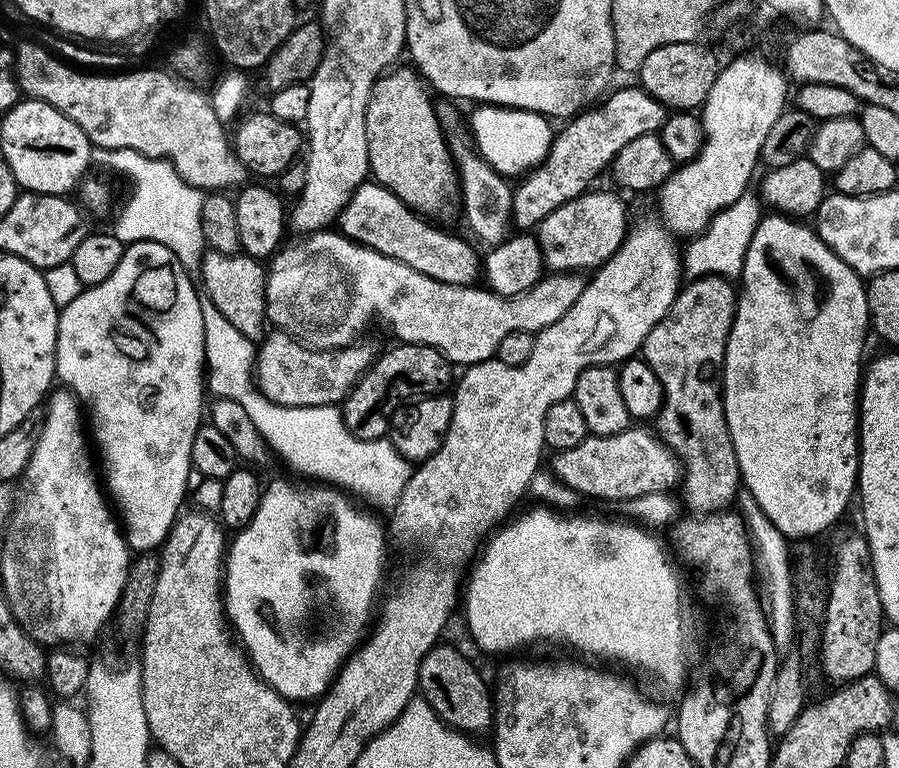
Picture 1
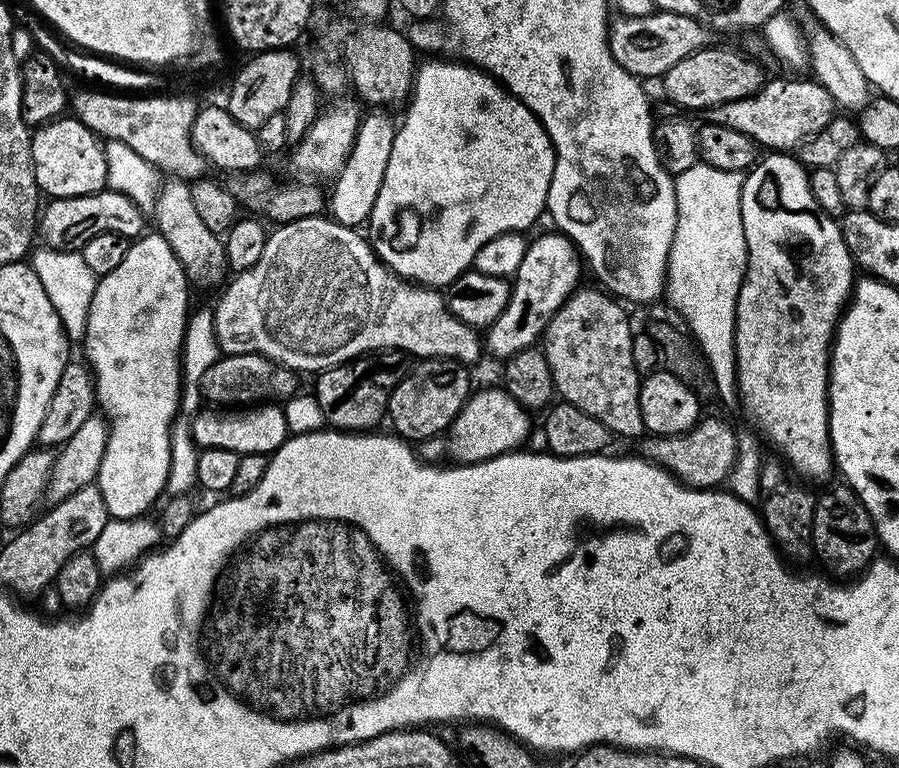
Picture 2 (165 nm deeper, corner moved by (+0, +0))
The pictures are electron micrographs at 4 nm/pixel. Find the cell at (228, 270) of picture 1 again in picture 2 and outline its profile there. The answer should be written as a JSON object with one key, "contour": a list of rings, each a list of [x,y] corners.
{"contour":[[[167,177],[157,193],[152,211],[158,226],[157,233],[166,238],[167,244],[174,250],[189,283],[196,287],[210,286],[218,281],[218,273],[225,271],[227,265],[224,244],[219,235],[210,230],[198,215],[198,210],[194,207],[191,185],[179,177]]]}

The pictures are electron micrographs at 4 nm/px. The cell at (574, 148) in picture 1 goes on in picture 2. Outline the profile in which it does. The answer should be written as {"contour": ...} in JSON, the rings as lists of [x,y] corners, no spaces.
{"contour":[[[815,78],[808,80],[772,80],[746,98],[738,102],[726,102],[707,109],[706,120],[709,124],[730,126],[739,130],[764,150],[788,152],[800,147],[804,141],[821,132],[837,111],[831,94]]]}

